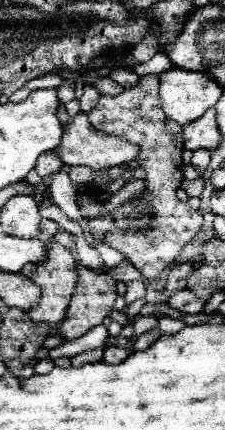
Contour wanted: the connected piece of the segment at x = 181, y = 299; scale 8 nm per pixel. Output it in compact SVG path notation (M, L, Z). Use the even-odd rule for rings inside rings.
M184 288L184 290L176 292L176 294L170 298L168 304L170 304L174 310L178 310L178 312L198 314L198 312L202 312L202 308L204 308L206 302L208 302L206 298L200 298L200 296L196 296L192 290Z

